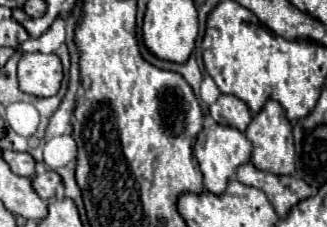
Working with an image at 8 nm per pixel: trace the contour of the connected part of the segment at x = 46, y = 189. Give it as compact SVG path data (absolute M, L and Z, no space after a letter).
M48 171L48 173L32 177L32 187L40 195L40 199L44 199L44 201L48 201L48 199L54 197L54 191L56 191L56 187L60 183L62 181L60 181L60 177L58 177L56 171Z

